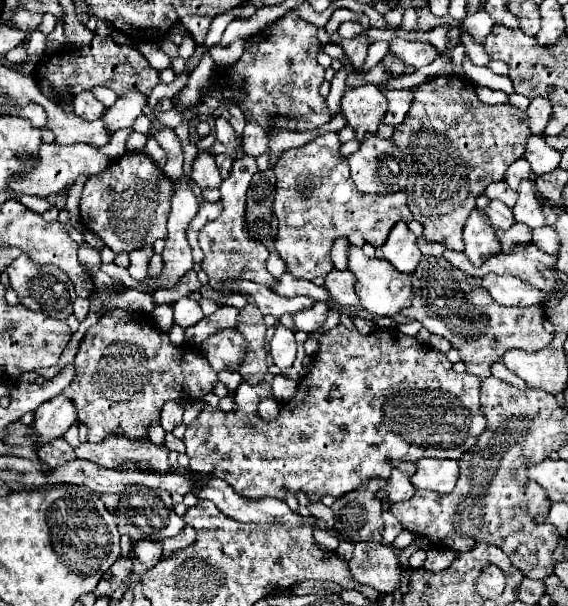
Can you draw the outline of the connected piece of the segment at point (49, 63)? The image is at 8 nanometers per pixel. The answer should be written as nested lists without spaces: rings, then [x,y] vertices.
[[[94,35],[94,39],[84,47],[64,47],[64,63],[54,55],[46,55],[36,67],[36,83],[40,91],[48,95],[48,99],[60,99],[64,95],[72,97],[90,91],[94,87],[108,87],[116,95],[124,95],[126,91],[142,91],[142,95],[150,95],[152,89],[160,83],[160,73],[150,67],[150,63],[130,45],[122,47],[112,41],[110,35]]]

